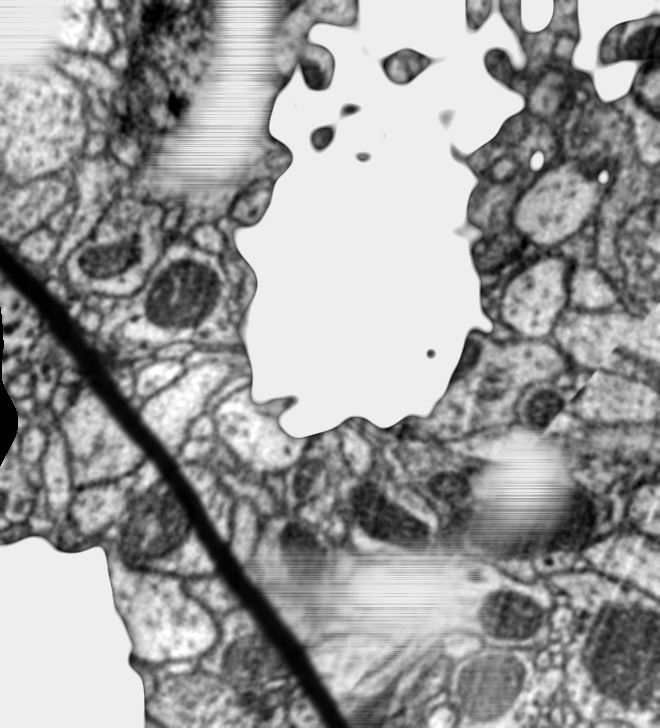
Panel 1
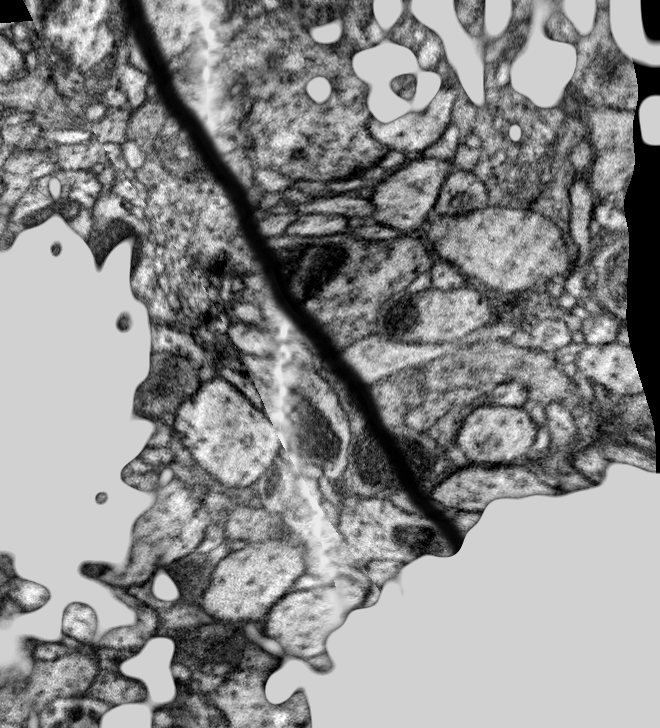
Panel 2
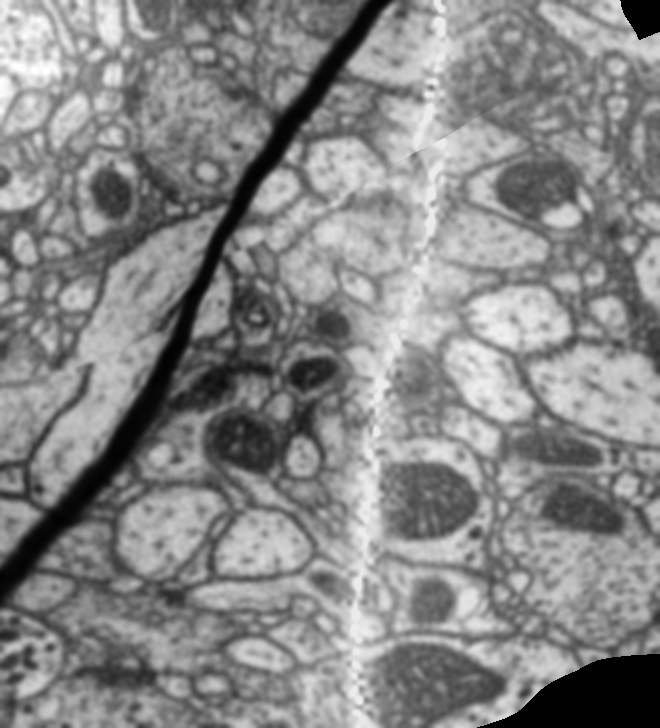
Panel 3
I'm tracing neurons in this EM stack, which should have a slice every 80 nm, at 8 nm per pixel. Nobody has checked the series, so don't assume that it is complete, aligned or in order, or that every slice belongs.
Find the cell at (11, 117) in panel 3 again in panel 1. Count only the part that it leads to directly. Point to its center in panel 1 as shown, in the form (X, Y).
(148, 183)

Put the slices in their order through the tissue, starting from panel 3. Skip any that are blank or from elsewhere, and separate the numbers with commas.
3, 1, 2

